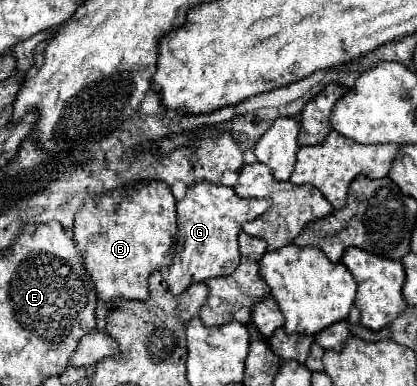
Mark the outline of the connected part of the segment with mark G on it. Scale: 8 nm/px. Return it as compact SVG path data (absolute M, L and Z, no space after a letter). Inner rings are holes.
M195 183L187 189L185 197L177 201L177 235L179 235L179 247L175 249L175 259L169 269L167 269L167 283L169 291L173 295L181 295L191 283L195 281L207 281L211 277L219 275L231 275L237 265L239 265L239 245L237 245L237 235L241 231L241 225L245 221L253 221L259 215L263 215L271 207L269 199L241 199L235 195L231 187L225 185L215 185L215 183Z

